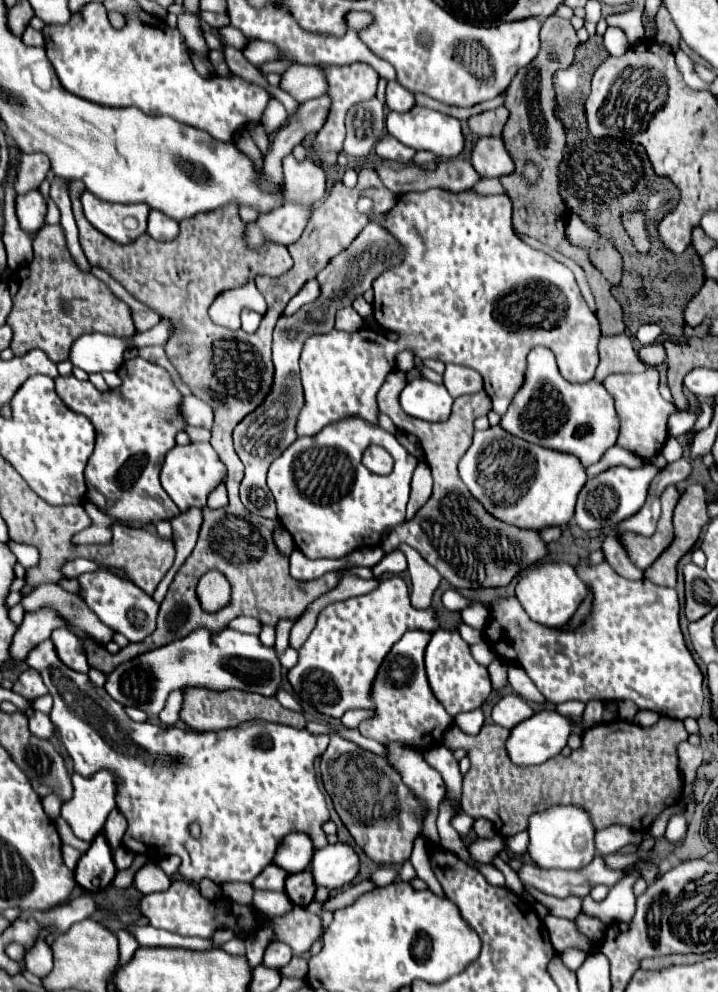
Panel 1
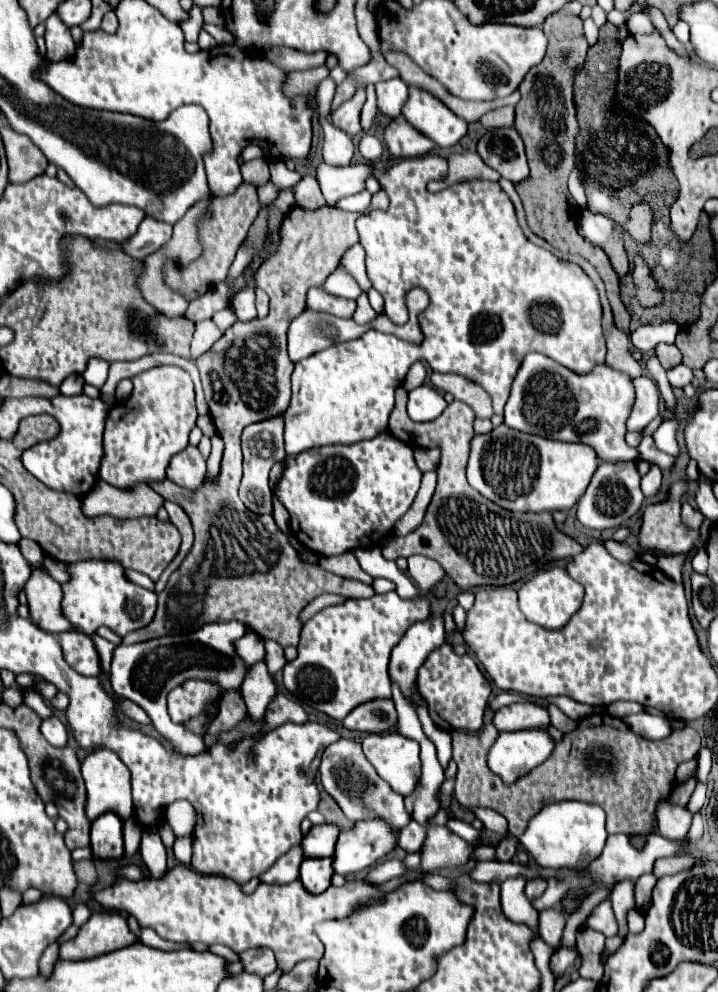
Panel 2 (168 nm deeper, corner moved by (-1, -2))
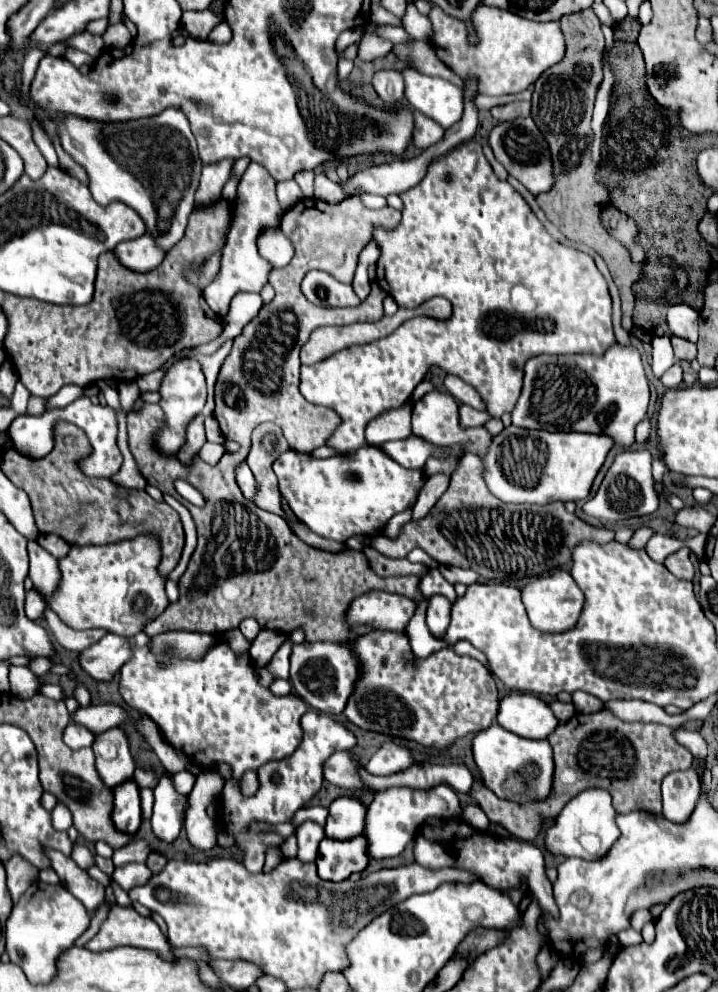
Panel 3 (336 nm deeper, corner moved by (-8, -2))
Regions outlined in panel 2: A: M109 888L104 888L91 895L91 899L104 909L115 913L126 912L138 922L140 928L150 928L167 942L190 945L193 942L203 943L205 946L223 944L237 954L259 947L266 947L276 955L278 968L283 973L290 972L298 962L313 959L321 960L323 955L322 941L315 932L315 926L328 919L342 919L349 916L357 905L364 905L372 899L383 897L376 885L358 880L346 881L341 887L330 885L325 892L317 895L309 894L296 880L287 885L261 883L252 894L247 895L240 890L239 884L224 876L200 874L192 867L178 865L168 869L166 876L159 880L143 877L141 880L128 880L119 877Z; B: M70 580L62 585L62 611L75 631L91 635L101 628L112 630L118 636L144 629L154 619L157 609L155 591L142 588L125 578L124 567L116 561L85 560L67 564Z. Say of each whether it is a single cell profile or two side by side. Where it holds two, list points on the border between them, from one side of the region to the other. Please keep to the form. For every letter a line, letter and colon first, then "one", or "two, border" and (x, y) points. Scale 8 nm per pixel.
A: one
B: one

